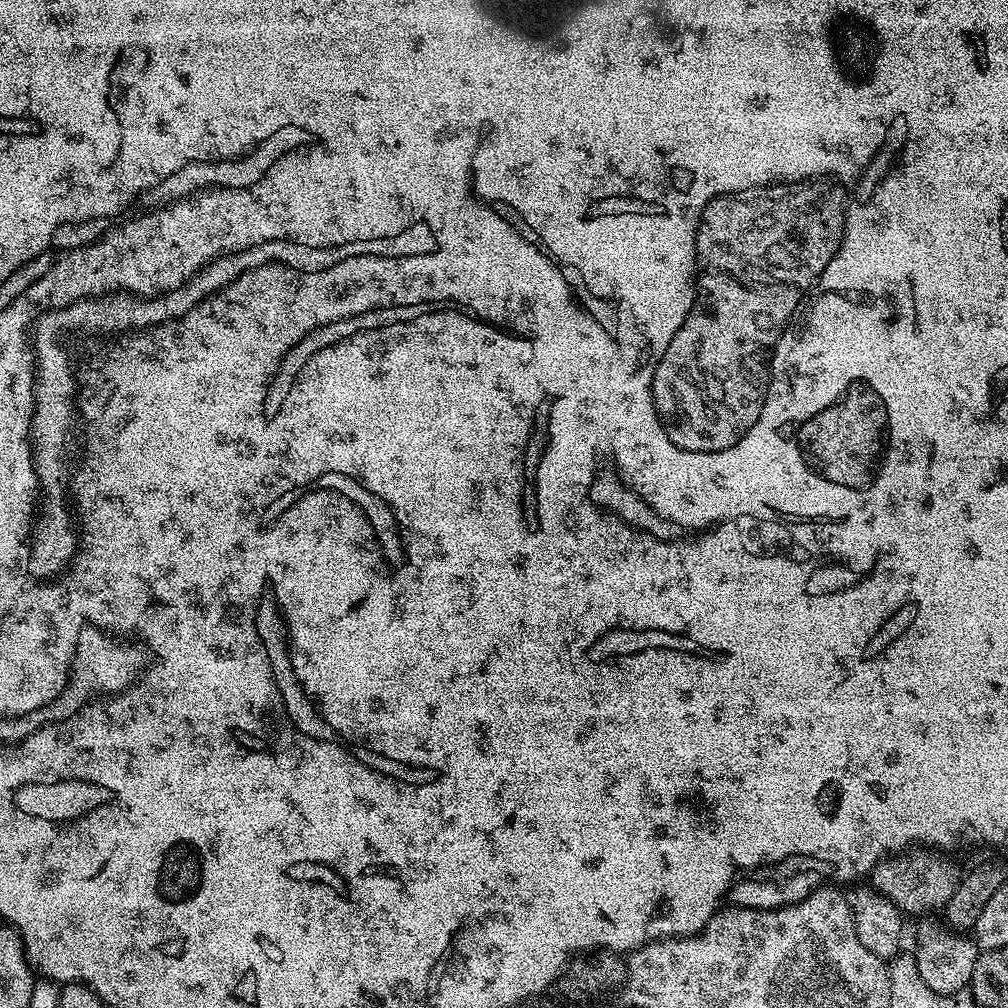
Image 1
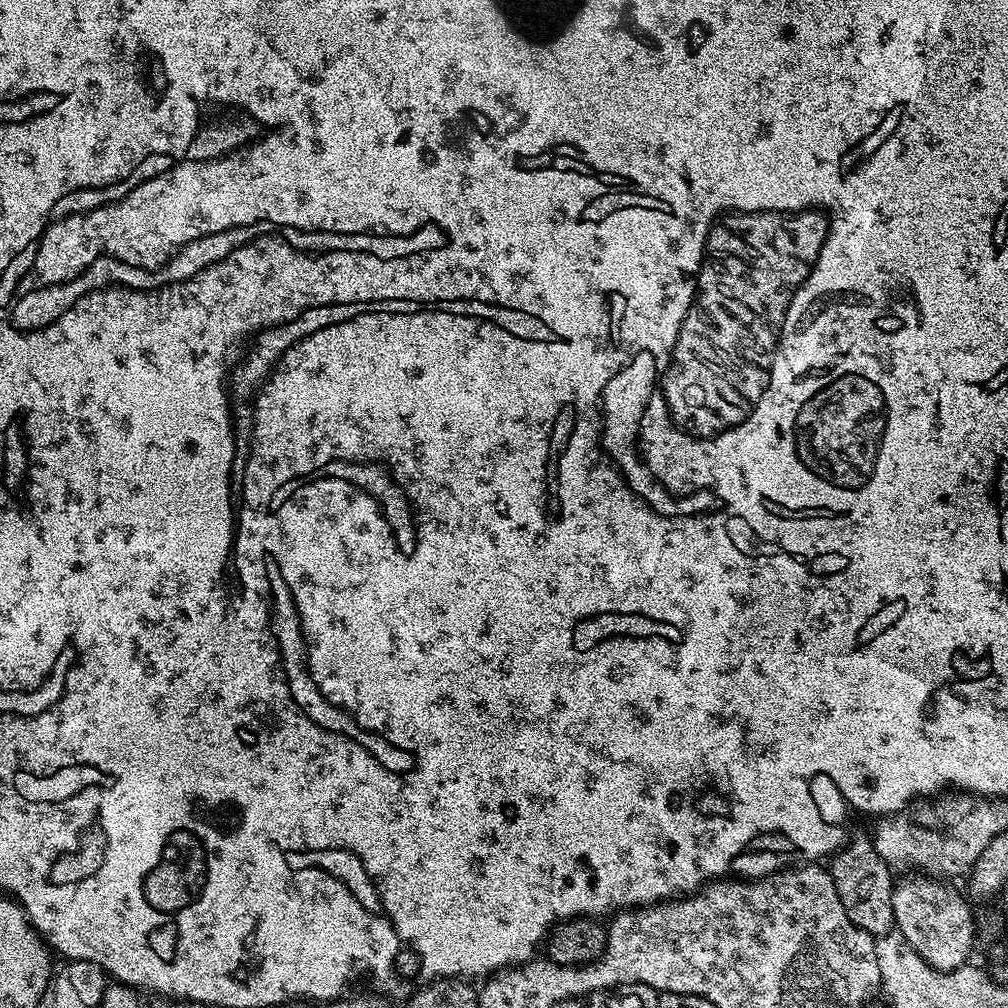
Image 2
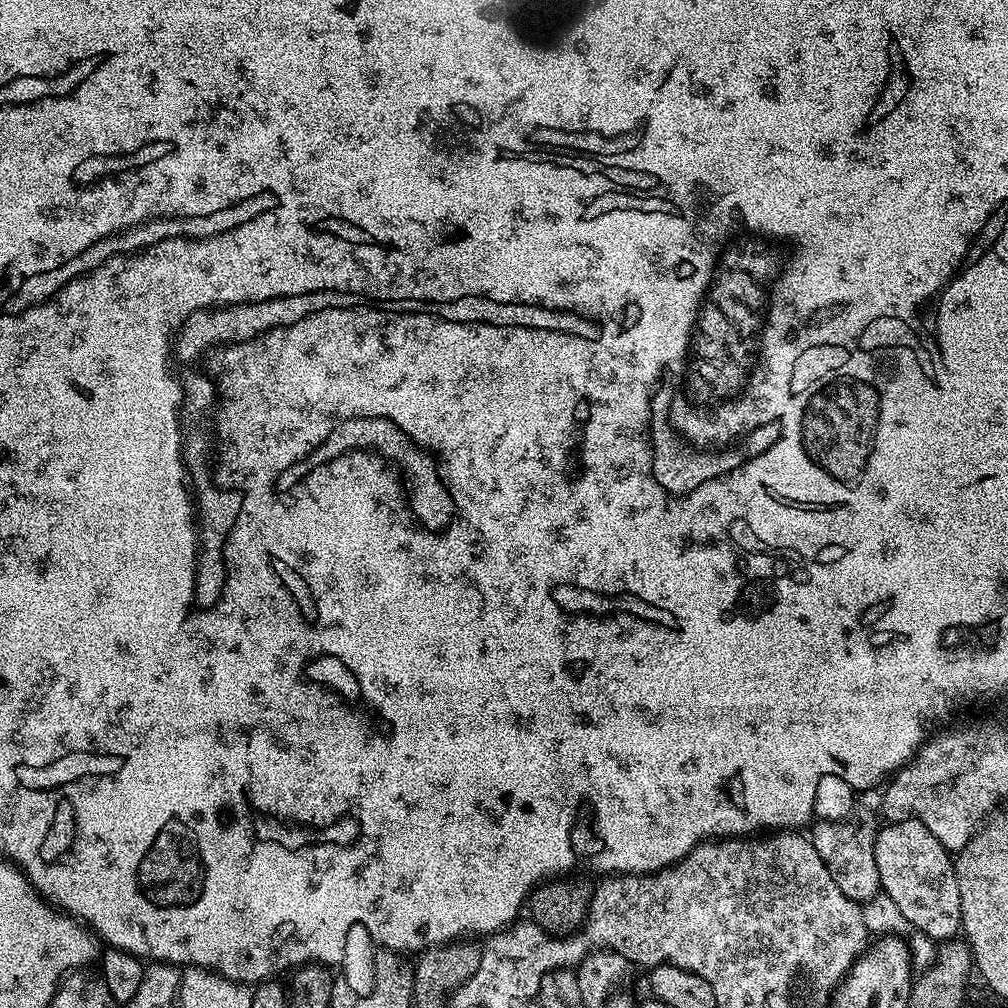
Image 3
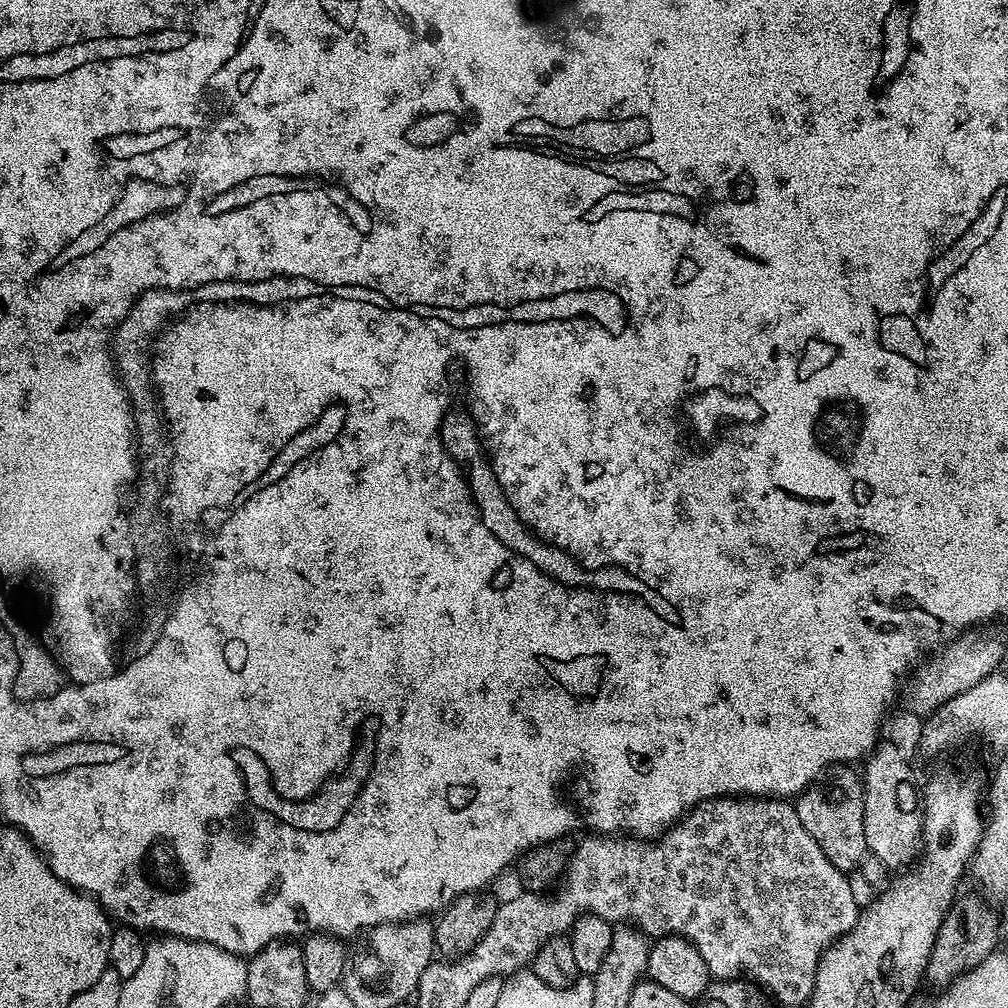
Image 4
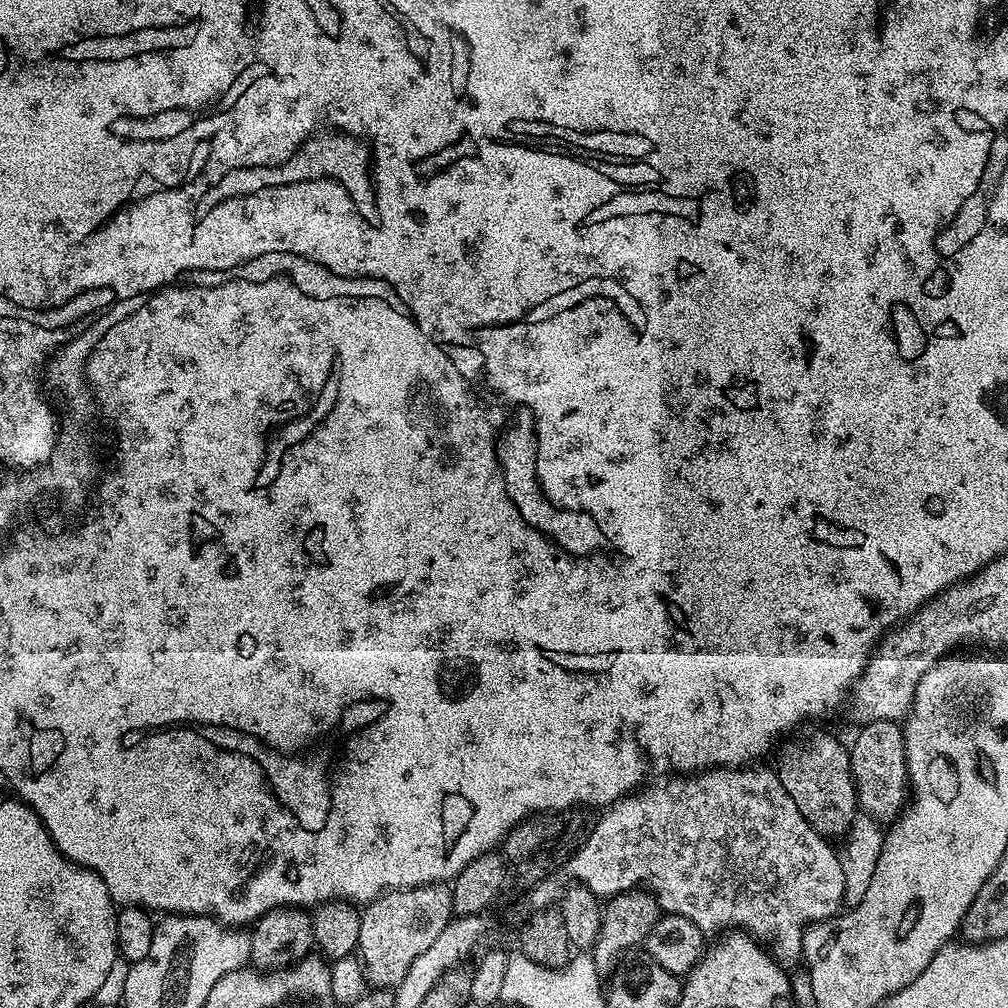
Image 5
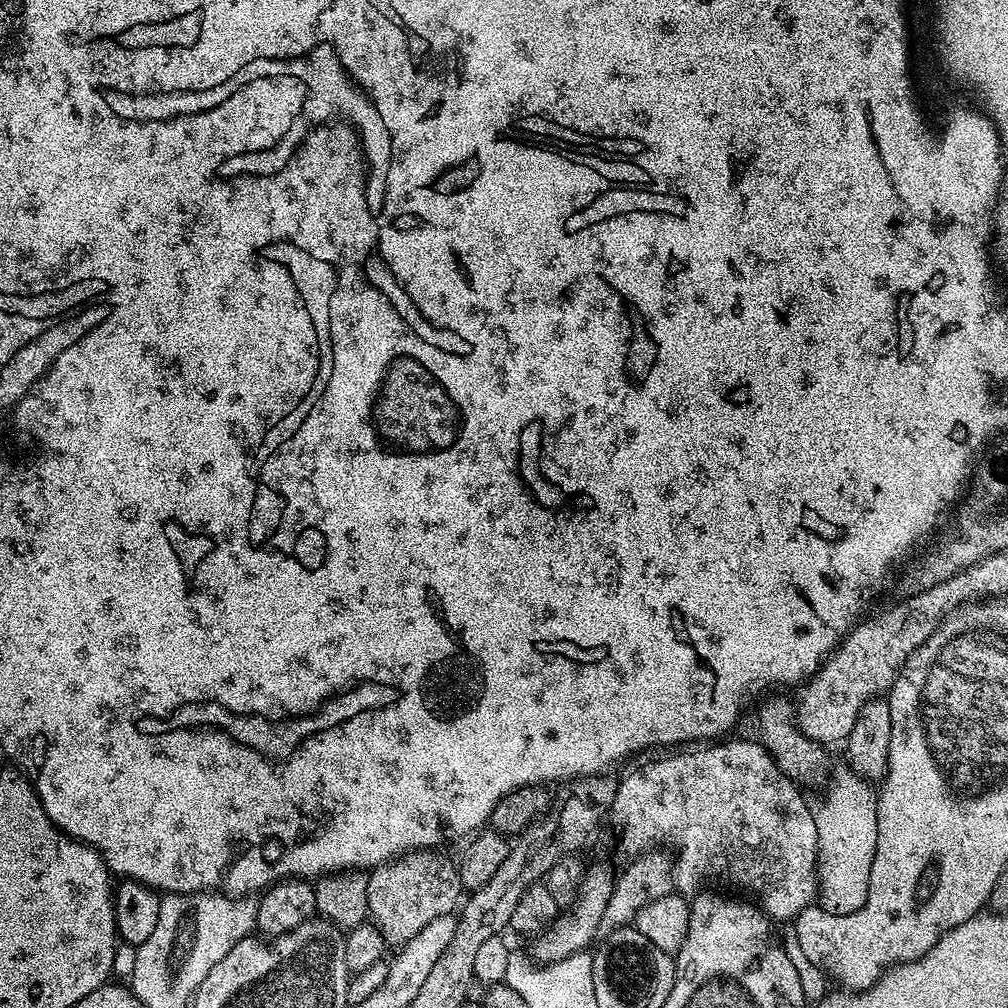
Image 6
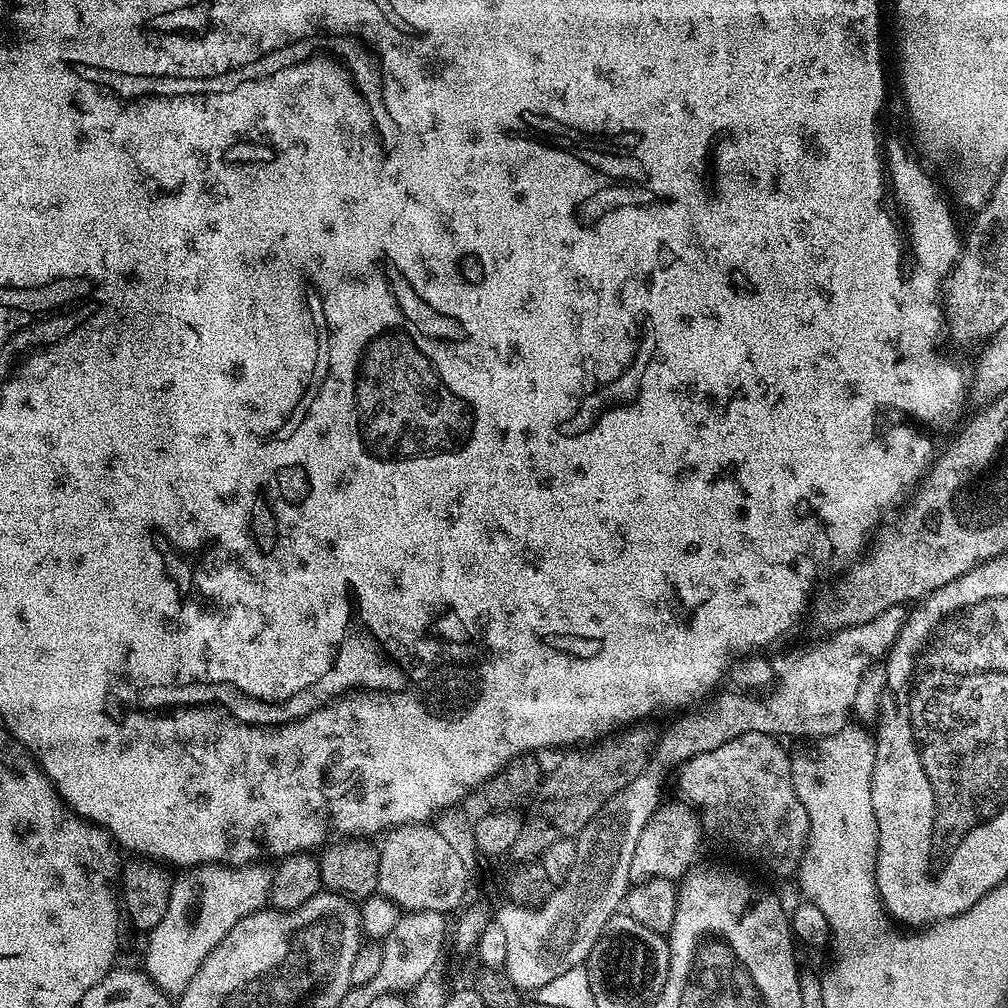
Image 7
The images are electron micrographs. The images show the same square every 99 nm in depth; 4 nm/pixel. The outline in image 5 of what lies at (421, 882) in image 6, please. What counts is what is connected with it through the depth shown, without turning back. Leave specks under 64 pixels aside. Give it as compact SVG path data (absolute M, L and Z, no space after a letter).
M447 883L422 884L415 888L397 888L373 900L360 913L359 959L364 965L367 983L373 989L395 989L406 978L406 970L425 950L430 950L438 934L454 918L452 889Z

